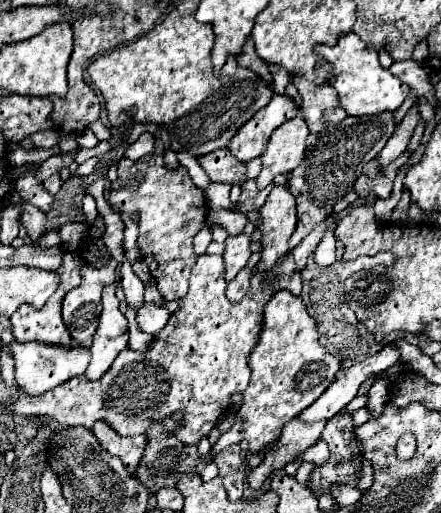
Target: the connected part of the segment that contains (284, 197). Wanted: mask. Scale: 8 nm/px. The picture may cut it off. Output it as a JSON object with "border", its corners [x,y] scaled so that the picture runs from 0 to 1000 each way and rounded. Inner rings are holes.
{"border":[[[619,363],[601,398],[587,405],[587,421],[596,425],[596,491],[583,526],[605,530],[655,491],[651,472],[673,437],[669,382],[646,363]]]}

